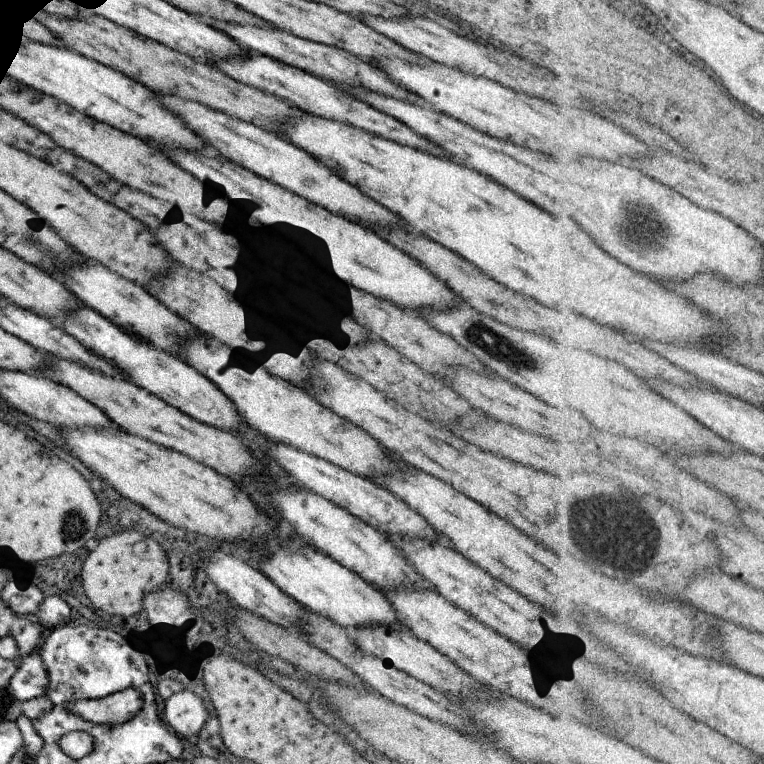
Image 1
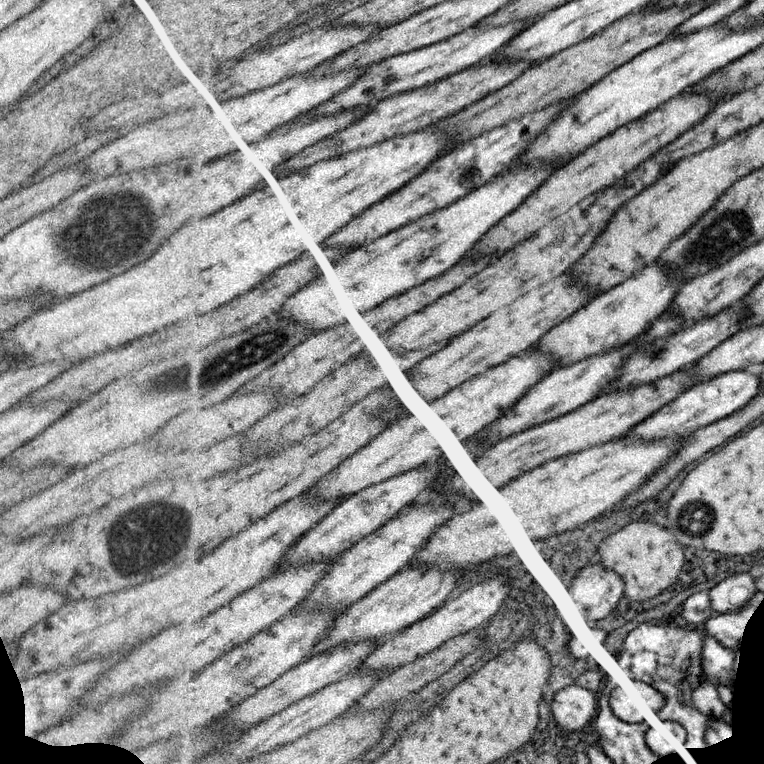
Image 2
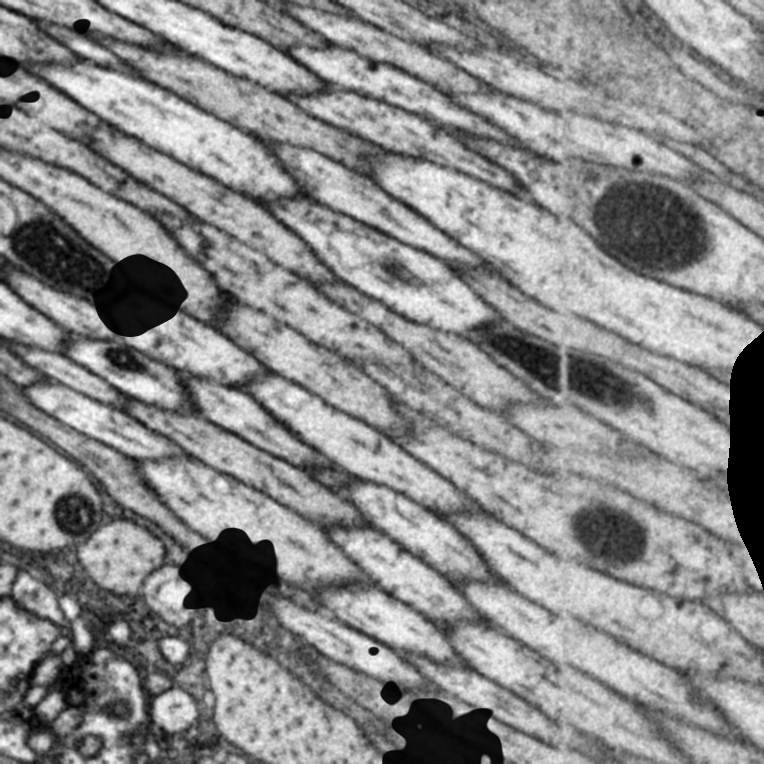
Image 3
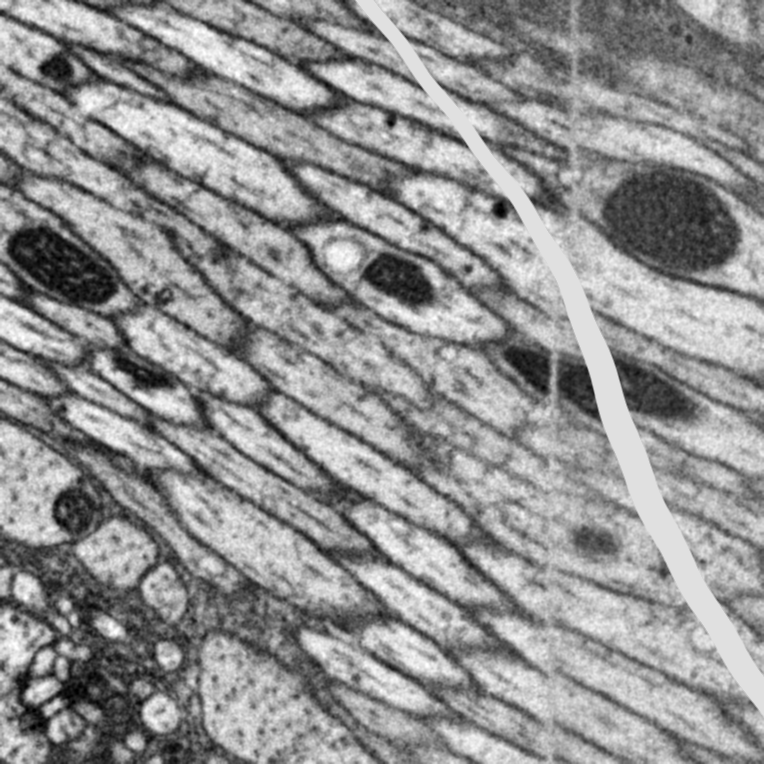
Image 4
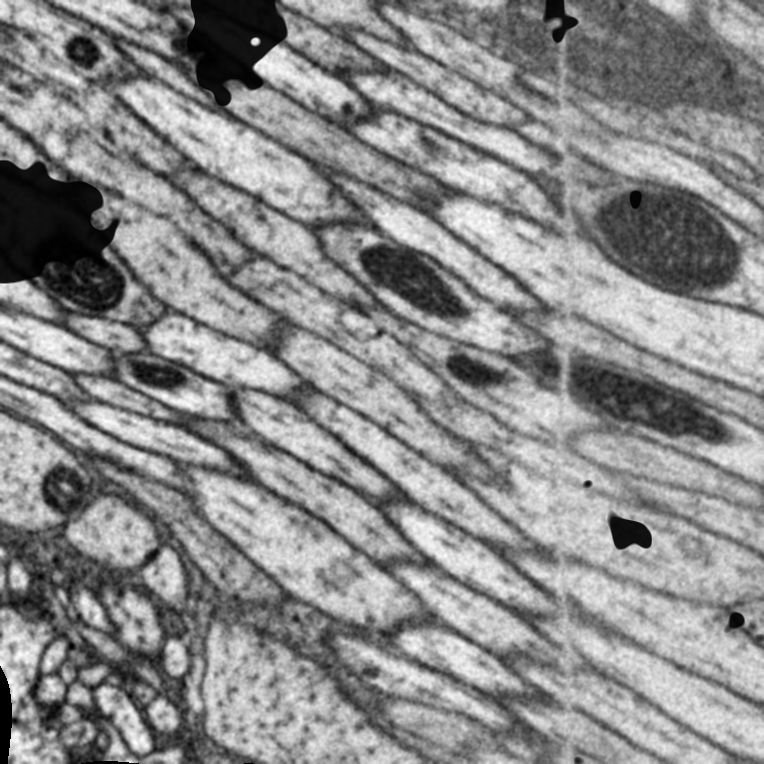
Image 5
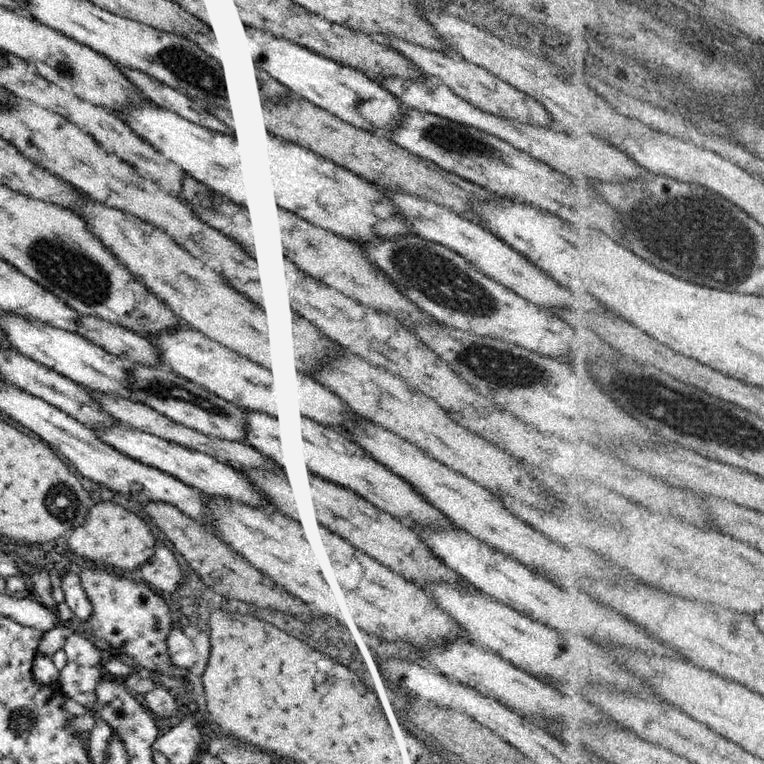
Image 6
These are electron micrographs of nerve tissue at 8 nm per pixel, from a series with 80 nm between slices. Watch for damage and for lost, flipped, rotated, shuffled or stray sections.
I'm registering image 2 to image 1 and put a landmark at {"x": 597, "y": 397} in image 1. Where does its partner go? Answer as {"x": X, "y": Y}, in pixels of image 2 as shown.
{"x": 161, "y": 400}

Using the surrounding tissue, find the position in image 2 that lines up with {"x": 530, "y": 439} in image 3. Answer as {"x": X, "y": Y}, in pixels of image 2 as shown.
{"x": 228, "y": 443}

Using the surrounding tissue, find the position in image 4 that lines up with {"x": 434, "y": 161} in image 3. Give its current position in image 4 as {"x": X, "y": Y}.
{"x": 429, "y": 164}

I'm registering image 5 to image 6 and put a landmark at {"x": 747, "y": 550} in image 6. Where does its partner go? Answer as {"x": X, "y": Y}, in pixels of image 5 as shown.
{"x": 732, "y": 548}

